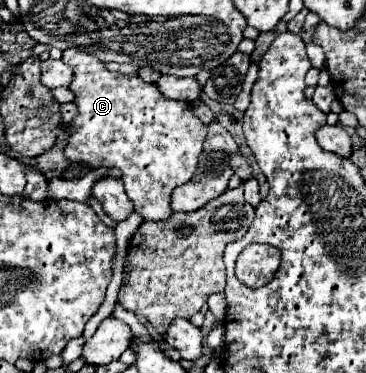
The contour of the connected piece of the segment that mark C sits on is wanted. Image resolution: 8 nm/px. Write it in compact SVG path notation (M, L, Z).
M66 48L62 60L72 66L74 80L70 90L74 92L74 104L78 108L74 120L66 126L70 134L64 148L64 156L70 162L84 164L88 168L120 168L122 184L128 198L134 202L134 210L144 216L144 220L166 220L172 214L170 196L172 190L188 182L196 170L198 156L202 152L202 142L208 134L208 126L194 114L192 104L170 100L160 94L156 84L148 84L138 74L126 76L120 72L110 72L104 62L96 56L80 52L76 48Z

